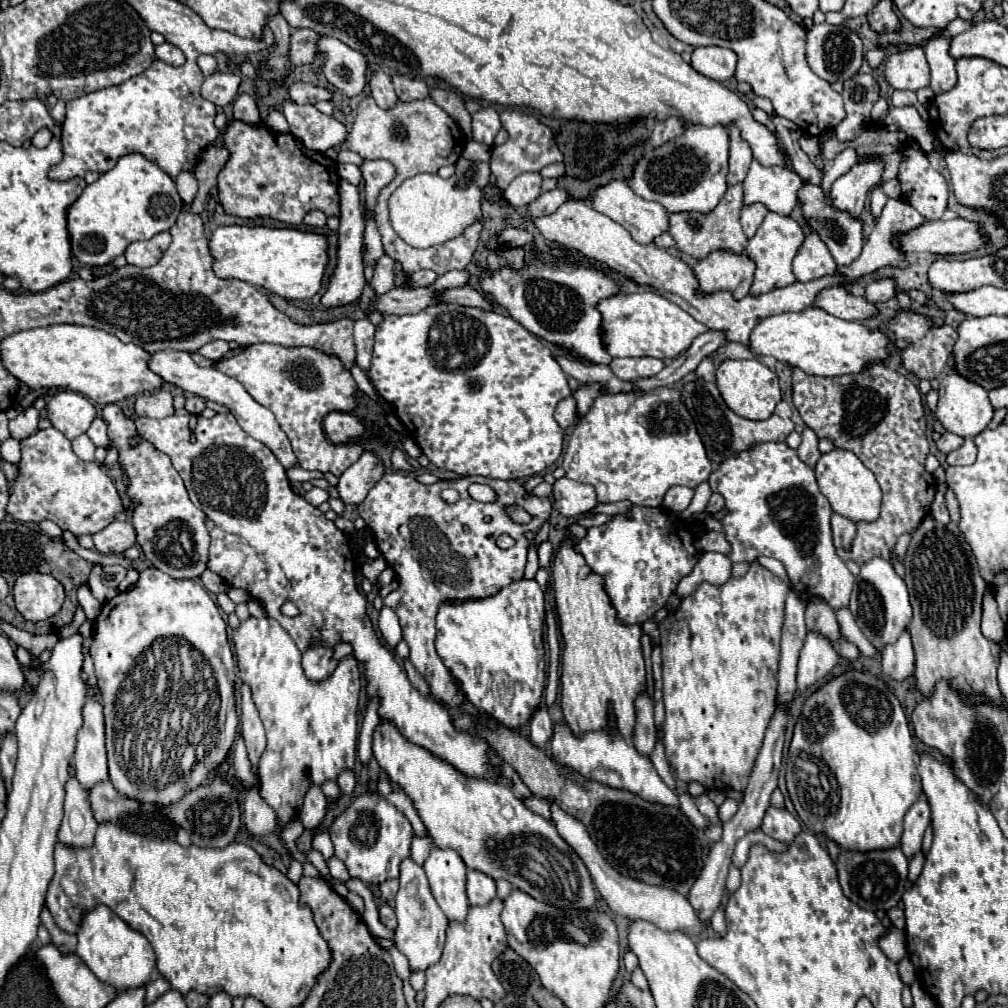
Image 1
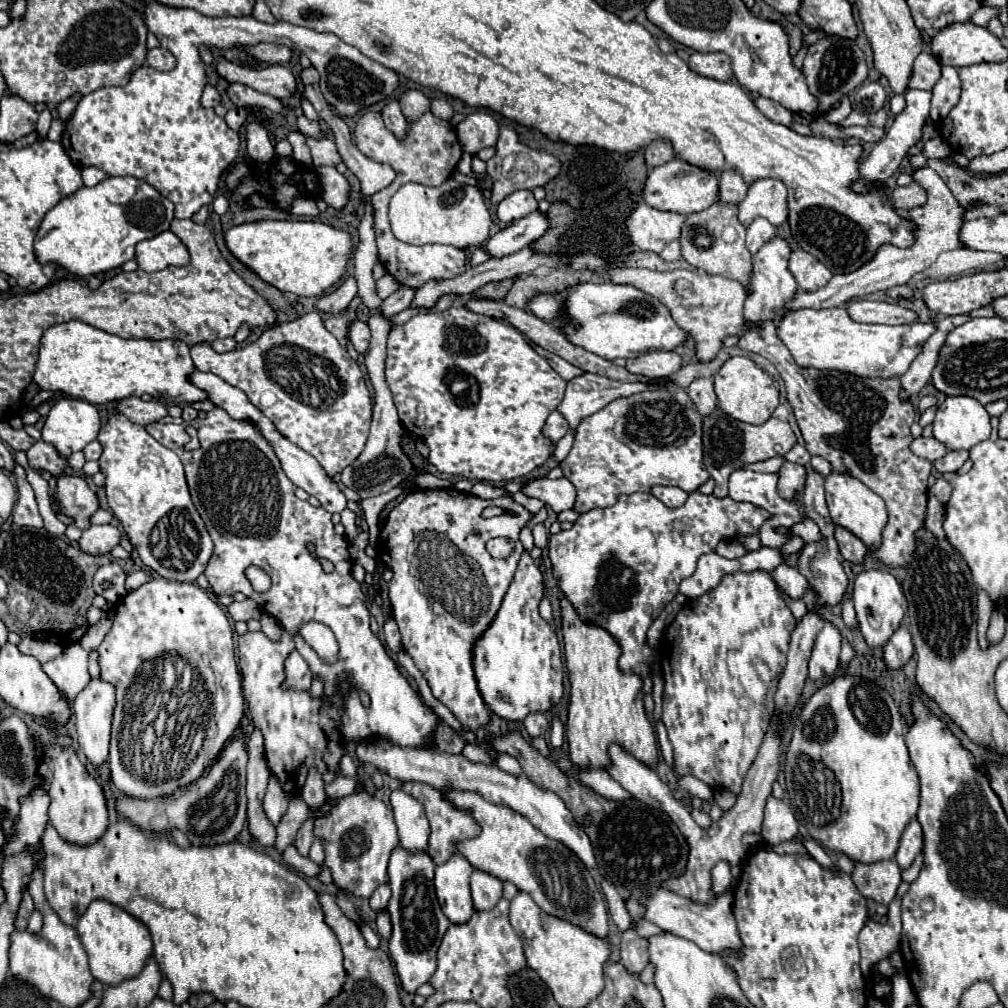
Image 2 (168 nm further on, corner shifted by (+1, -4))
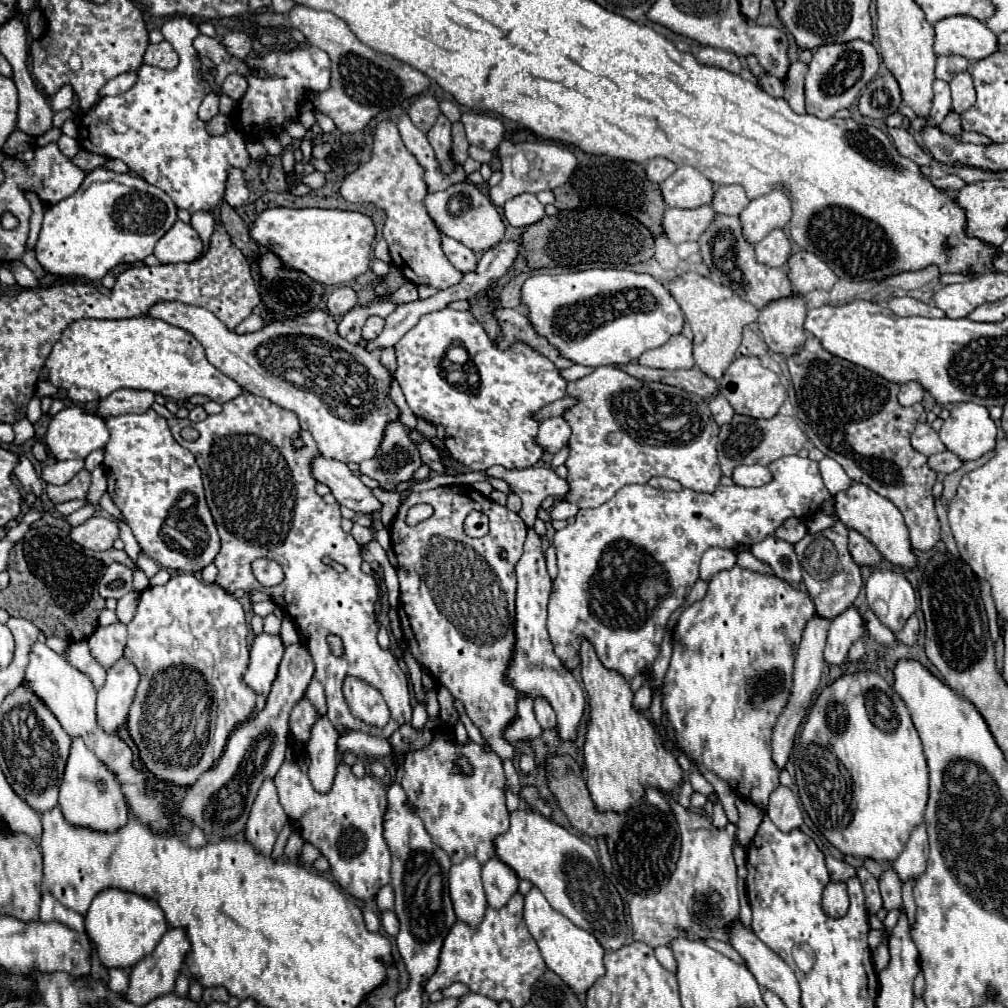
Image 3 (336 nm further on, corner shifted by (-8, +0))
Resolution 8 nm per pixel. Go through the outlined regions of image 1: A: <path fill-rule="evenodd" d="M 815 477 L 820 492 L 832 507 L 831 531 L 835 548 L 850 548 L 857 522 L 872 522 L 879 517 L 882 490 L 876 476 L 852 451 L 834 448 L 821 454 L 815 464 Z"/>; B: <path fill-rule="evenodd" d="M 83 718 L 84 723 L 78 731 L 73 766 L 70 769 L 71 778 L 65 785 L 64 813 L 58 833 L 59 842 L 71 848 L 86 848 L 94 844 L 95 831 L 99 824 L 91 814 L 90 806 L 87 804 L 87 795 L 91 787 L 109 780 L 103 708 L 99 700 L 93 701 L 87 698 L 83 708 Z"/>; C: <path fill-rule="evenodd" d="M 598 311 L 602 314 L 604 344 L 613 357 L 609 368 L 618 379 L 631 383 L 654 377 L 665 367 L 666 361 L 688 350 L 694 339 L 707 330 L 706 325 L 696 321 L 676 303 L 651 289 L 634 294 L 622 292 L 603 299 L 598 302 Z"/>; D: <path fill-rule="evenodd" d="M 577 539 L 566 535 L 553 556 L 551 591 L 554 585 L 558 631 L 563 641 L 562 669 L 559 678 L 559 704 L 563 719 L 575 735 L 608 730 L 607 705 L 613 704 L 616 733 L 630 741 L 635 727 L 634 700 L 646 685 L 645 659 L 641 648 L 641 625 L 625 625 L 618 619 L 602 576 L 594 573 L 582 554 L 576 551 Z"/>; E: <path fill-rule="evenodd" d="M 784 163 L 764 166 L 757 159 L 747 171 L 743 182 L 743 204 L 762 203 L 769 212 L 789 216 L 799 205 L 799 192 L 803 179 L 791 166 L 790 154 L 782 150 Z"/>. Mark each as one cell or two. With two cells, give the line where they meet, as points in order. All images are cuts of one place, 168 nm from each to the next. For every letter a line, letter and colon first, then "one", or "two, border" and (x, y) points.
A: two, border (832, 512), (835, 511), (843, 514), (856, 522)
B: two, border (72, 766), (74, 777), (88, 790)
C: two, border (613, 358), (650, 356), (665, 361)
D: one
E: one

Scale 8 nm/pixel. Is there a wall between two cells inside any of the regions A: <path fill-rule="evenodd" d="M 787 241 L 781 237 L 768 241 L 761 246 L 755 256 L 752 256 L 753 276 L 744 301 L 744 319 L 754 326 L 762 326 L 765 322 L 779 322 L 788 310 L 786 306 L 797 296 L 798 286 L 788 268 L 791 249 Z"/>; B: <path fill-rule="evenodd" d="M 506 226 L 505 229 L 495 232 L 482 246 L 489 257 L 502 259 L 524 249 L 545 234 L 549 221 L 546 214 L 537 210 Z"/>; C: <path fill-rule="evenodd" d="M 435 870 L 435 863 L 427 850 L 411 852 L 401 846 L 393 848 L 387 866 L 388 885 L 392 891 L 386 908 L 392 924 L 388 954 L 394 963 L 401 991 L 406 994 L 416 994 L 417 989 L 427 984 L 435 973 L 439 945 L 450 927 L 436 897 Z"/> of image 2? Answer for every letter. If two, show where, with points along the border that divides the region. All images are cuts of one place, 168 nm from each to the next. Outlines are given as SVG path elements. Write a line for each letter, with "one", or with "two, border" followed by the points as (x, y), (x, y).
A: one
B: one
C: one

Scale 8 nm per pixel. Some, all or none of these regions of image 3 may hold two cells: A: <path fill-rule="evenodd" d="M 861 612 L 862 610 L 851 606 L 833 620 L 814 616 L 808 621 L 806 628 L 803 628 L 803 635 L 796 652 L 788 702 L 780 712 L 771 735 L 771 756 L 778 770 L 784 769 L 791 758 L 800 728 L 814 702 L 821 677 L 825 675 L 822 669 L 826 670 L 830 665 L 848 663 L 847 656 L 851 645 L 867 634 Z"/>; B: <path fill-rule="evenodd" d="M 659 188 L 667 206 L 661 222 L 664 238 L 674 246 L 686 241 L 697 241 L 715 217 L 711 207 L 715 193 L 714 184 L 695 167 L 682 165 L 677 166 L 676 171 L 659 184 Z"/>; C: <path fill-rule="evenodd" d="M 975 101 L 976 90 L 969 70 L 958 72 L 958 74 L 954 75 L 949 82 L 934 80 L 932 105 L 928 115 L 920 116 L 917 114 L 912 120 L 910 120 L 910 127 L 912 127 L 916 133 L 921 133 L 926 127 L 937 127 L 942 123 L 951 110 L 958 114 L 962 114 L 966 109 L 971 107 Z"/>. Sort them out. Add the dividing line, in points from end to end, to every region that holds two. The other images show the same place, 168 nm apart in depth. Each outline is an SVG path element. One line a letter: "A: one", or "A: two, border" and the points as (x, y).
A: two, border (831, 620), (822, 651), (822, 658), (826, 667)
B: two, border (710, 206), (703, 204), (694, 208), (667, 207)
C: two, border (949, 82), (950, 96), (952, 109)

